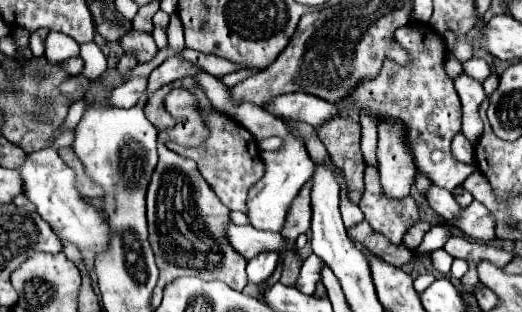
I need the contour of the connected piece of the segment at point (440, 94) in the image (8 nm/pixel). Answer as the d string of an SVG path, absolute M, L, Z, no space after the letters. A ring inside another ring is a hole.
M410 22L410 26L398 28L394 32L394 41L414 56L412 66L398 66L392 60L386 60L376 78L364 78L350 90L342 102L342 108L370 112L370 116L374 116L378 122L402 122L408 128L406 142L418 172L424 174L432 184L454 192L454 188L462 186L464 180L474 172L474 166L458 162L450 150L452 138L460 132L462 108L460 98L456 96L454 80L444 68L448 54L446 42L438 32L422 22Z

